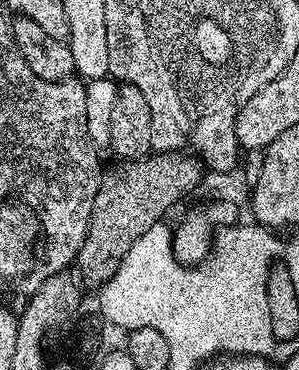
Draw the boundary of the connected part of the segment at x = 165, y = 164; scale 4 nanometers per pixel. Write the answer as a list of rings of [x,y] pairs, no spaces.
[[[152,152],[145,158],[119,165],[123,166],[112,170],[110,167],[104,173],[97,188],[97,200],[93,200],[89,232],[77,259],[77,274],[84,287],[99,288],[108,282],[137,239],[145,236],[153,224],[166,219],[167,210],[173,209],[186,194],[193,193],[205,175],[203,163],[190,152]]]

